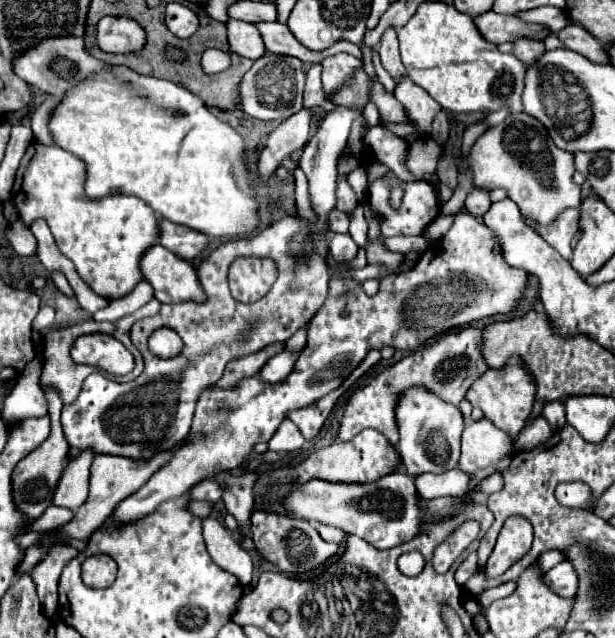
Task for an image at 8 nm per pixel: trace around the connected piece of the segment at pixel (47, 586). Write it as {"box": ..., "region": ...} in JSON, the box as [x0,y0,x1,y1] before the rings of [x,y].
{"box":[32,545,78,620],"region":[[[54,545],[52,549],[48,549],[46,557],[32,569],[32,577],[36,581],[40,603],[44,613],[51,620],[56,614],[59,605],[56,587],[58,587],[60,573],[68,565],[68,561],[72,561],[76,555],[78,555],[78,551],[74,547]]]}

